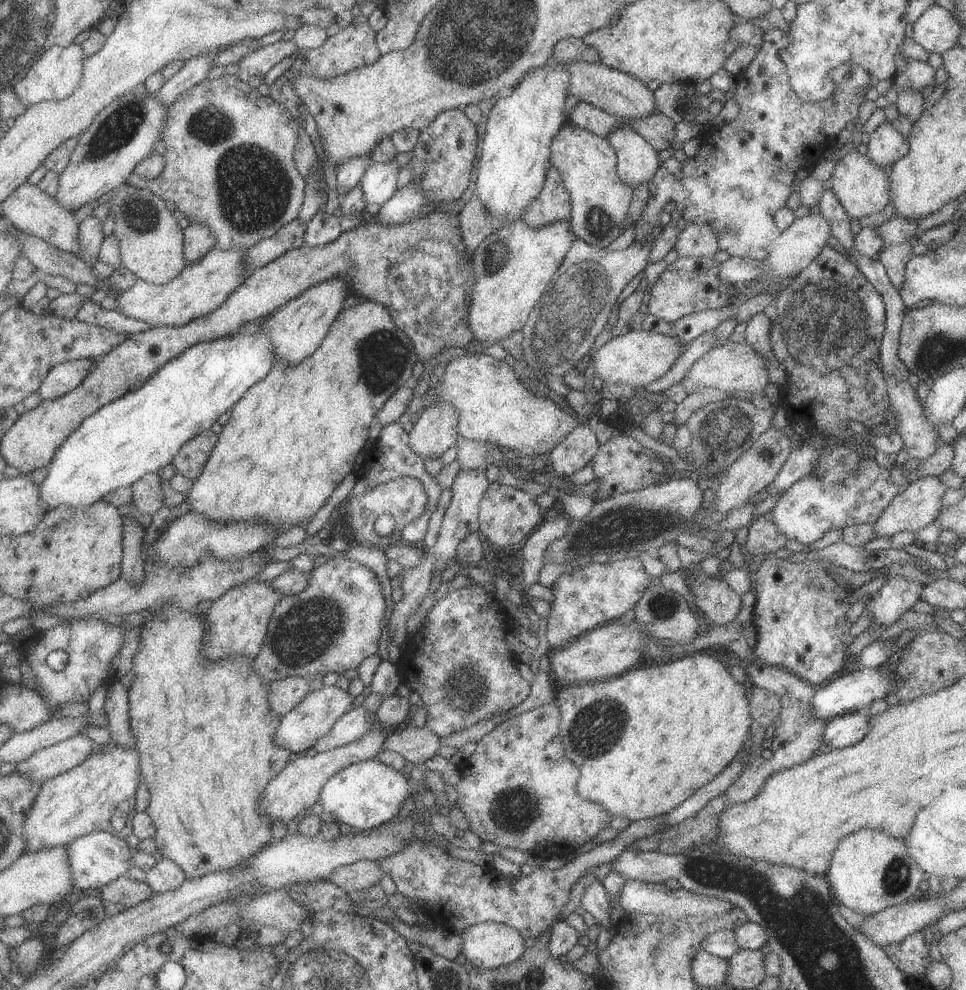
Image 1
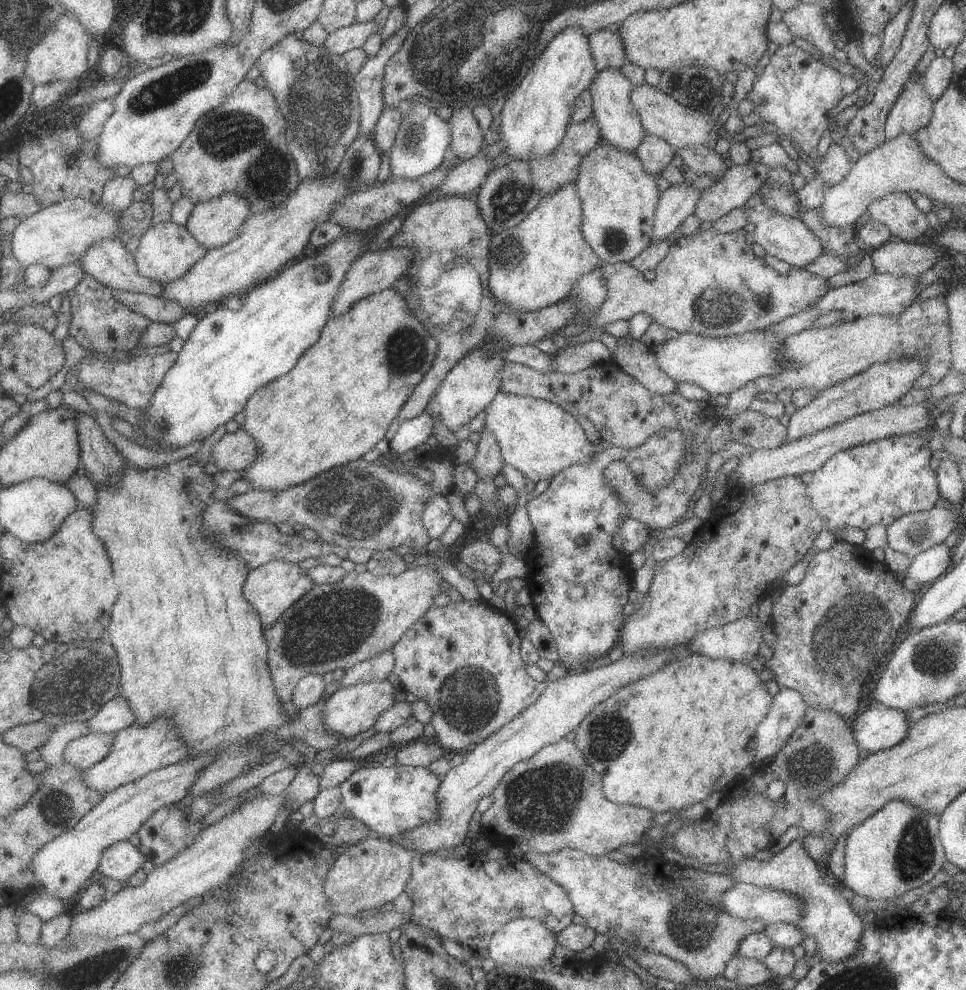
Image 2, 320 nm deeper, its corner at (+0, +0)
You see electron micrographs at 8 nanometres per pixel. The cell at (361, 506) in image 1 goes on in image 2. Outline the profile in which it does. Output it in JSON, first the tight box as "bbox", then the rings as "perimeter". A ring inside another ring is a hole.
{"bbox":[227,456,456,556],"perimeter":[[[450,456],[444,458],[446,460],[420,458],[421,465],[435,474],[432,483],[420,480],[402,467],[389,469],[385,464],[369,463],[360,457],[286,490],[255,489],[236,495],[227,503],[244,516],[260,522],[271,522],[276,526],[280,522],[292,526],[300,523],[312,528],[324,542],[342,546],[348,551],[370,548],[374,552],[409,546],[414,554],[420,556],[428,553],[430,541],[422,518],[427,502],[434,495],[445,495],[455,486],[456,462],[450,460]]]}

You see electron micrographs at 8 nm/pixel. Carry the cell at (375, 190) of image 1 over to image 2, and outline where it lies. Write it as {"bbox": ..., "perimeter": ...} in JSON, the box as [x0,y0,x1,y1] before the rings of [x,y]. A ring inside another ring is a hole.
{"bbox":[390,102,451,179],"perimeter":[[[411,102],[414,105],[406,114],[402,116],[402,122],[396,135],[394,144],[390,150],[391,176],[396,179],[415,179],[423,174],[436,170],[444,160],[444,152],[448,150],[451,143],[451,126],[449,121],[442,119],[435,108],[430,109],[420,103]]]}

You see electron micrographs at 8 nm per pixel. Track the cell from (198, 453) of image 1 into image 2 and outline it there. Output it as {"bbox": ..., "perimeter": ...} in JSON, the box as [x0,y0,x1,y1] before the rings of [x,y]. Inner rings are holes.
{"bbox":[211,428,258,471],"perimeter":[[[239,428],[234,433],[227,433],[214,445],[211,460],[222,471],[239,471],[253,465],[258,455],[258,441],[246,429]]]}

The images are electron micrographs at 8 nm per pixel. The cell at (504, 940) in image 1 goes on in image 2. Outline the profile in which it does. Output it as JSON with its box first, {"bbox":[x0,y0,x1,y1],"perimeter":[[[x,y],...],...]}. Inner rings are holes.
{"bbox":[488,917,558,968],"perimeter":[[[524,917],[511,920],[500,927],[492,936],[488,954],[498,965],[520,965],[538,968],[553,961],[554,948],[558,944],[556,933],[552,932],[541,920]]]}

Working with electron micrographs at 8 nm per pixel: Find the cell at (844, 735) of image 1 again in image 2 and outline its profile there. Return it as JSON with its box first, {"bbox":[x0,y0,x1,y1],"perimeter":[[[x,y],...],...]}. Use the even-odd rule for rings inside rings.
{"bbox":[851,703,908,753],"perimeter":[[[870,703],[851,724],[860,748],[870,753],[892,748],[908,736],[908,715],[900,709]]]}

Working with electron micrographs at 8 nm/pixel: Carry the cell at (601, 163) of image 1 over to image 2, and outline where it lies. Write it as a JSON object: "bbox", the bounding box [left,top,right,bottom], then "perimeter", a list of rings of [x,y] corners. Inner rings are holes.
{"bbox":[576,142,660,263],"perimeter":[[[606,142],[598,144],[583,158],[576,184],[583,206],[582,232],[586,242],[599,256],[599,262],[629,263],[652,244],[660,192],[656,177],[647,172],[635,152],[619,149]]]}

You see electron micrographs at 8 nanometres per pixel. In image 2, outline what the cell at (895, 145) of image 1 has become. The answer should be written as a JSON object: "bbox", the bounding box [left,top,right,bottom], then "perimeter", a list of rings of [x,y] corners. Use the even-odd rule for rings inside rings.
{"bbox":[885,73,935,140],"perimeter":[[[912,73],[898,100],[892,105],[885,124],[887,140],[900,133],[915,133],[929,123],[935,100],[926,92],[924,76]]]}

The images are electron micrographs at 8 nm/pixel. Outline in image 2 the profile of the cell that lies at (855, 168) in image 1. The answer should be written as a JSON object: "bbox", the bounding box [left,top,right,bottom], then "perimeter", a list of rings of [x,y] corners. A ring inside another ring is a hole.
{"bbox":[868,192,931,243],"perimeter":[[[895,192],[887,194],[884,198],[873,200],[868,207],[868,212],[870,212],[872,219],[888,226],[893,238],[903,241],[912,243],[920,236],[924,236],[931,228],[926,215],[916,207],[915,200],[908,193]]]}

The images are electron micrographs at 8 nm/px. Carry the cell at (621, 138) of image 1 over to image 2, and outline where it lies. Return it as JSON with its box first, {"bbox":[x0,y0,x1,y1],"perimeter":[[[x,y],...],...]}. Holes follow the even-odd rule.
{"bbox":[588,67,646,153],"perimeter":[[[610,67],[597,71],[588,88],[593,98],[593,114],[601,128],[602,141],[633,153],[646,134],[645,126],[641,123],[640,115],[631,101],[635,86],[636,84],[632,83],[619,68]]]}

